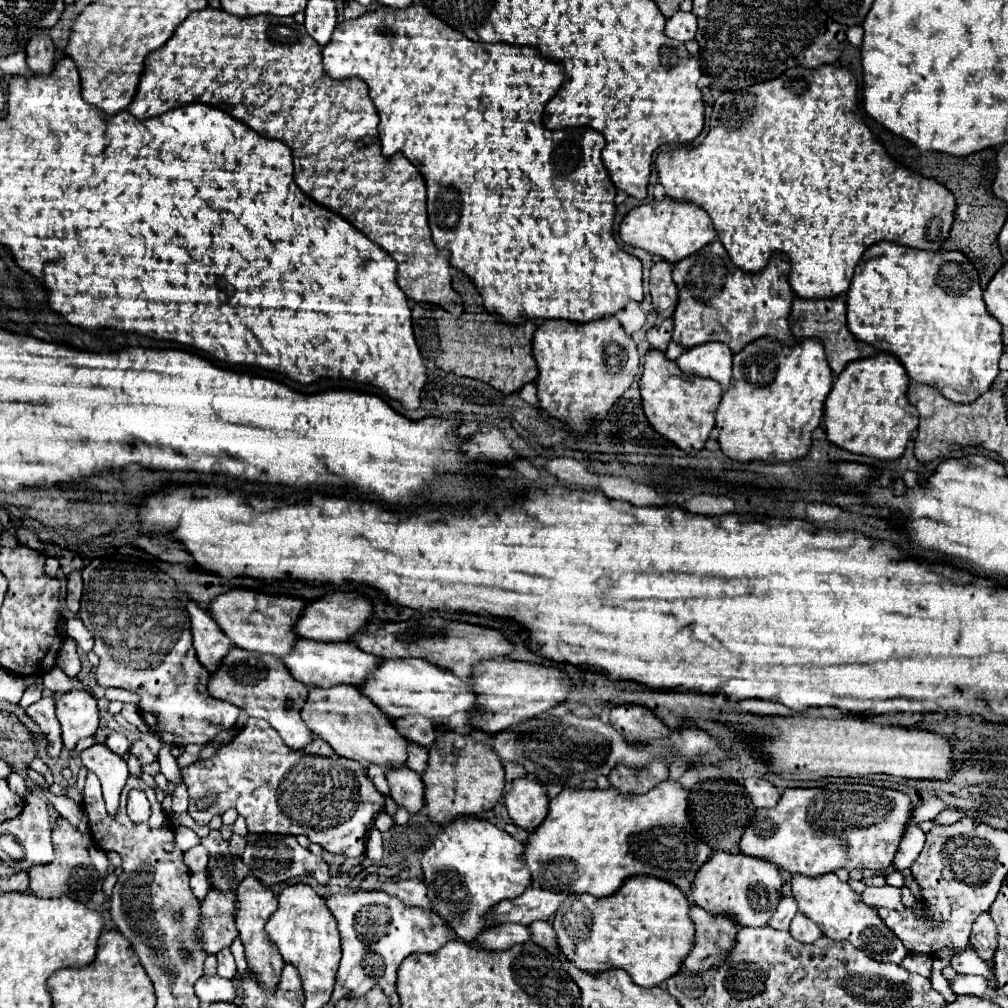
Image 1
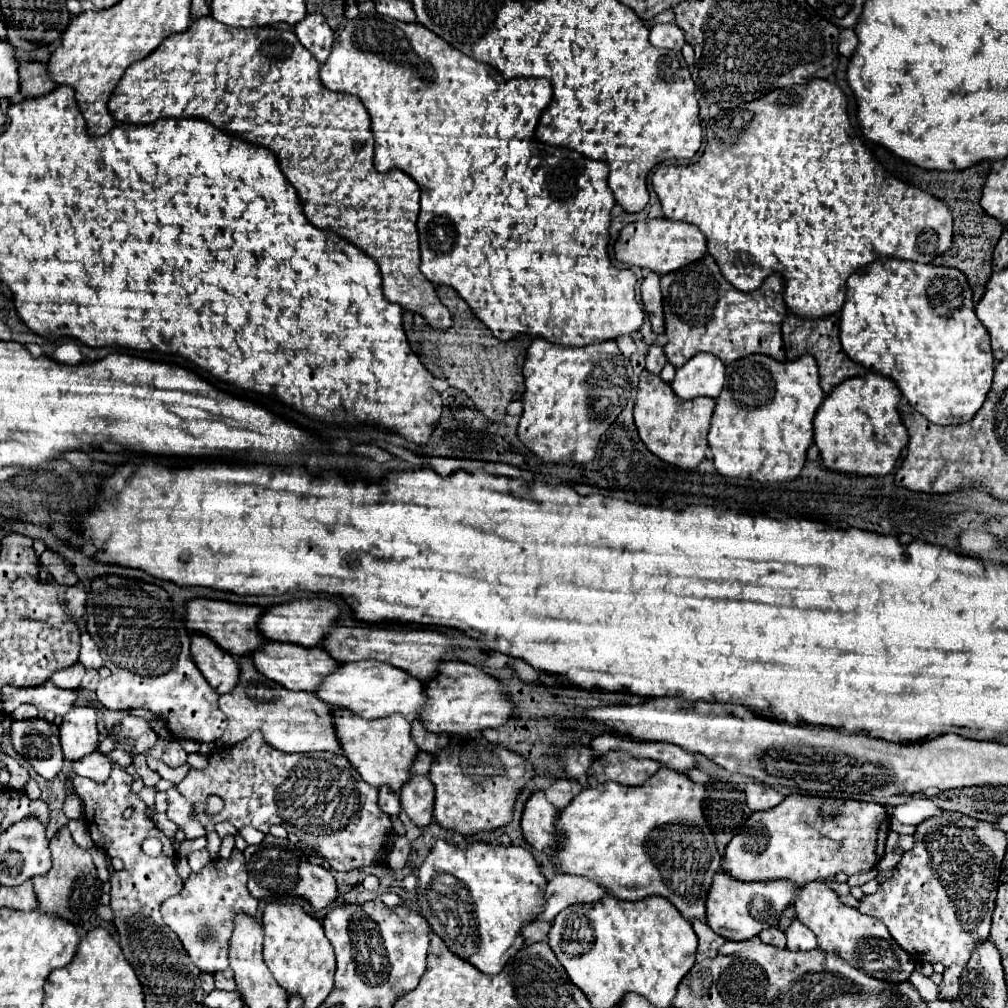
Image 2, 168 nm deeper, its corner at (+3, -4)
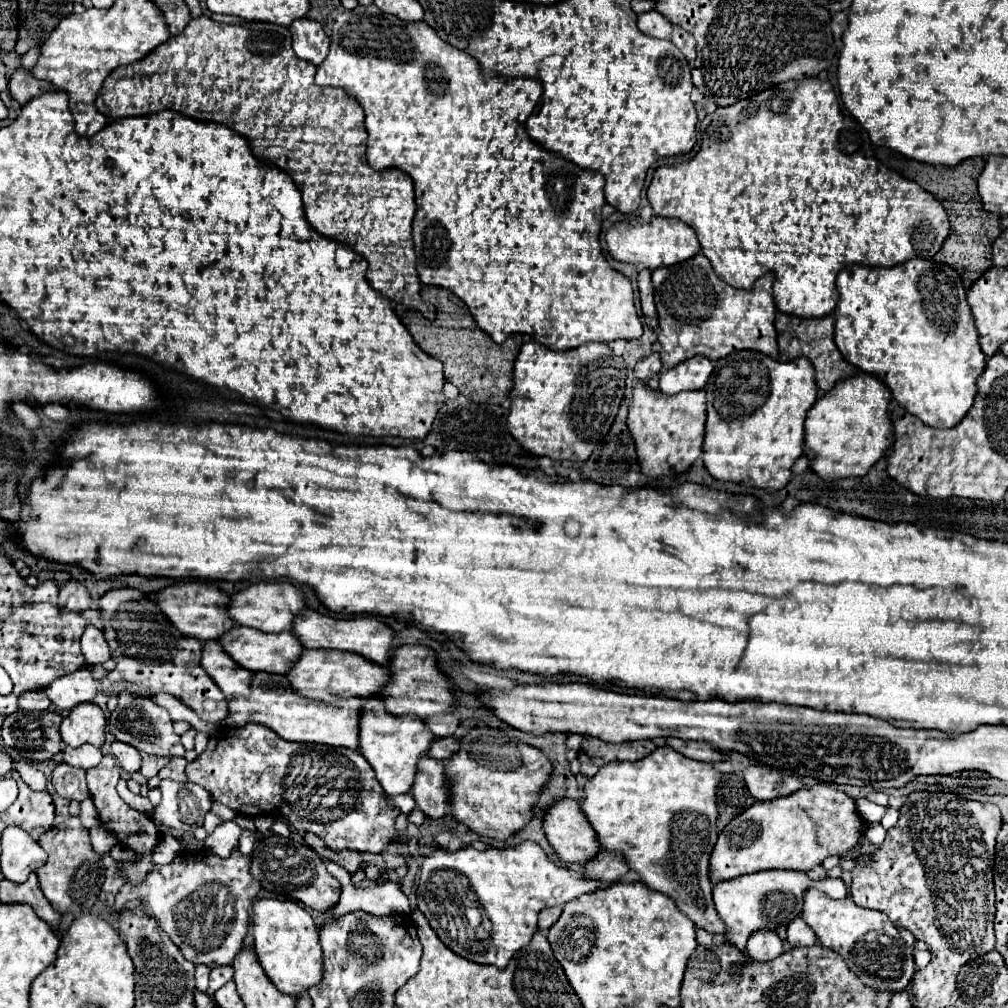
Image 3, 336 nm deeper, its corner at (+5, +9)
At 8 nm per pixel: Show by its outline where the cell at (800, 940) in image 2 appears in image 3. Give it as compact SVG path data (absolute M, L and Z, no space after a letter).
M799 916L793 918L787 926L787 940L791 946L811 946L817 942L815 932L811 930L811 926L807 926L807 922Z

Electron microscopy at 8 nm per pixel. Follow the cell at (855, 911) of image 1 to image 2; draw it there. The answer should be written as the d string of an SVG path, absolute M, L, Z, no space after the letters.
M813 881L797 891L795 899L795 911L797 919L809 927L817 935L817 945L825 953L835 953L837 957L845 959L849 965L853 965L859 971L865 971L867 975L887 981L887 983L905 983L909 981L915 961L909 953L905 953L895 939L889 935L887 927L875 919L859 913L853 907L847 907L839 901L837 893L827 887L825 881Z

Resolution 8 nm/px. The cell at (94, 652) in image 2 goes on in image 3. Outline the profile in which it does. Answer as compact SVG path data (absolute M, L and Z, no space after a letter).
M87 626L83 636L81 636L81 650L83 650L83 656L87 658L87 664L103 664L111 658L111 652L109 652L109 646L103 638L103 632L95 626Z

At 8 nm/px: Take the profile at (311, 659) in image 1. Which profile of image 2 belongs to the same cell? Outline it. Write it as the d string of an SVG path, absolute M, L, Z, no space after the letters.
M267 641L261 647L257 647L257 651L253 651L253 655L249 657L255 669L263 677L279 683L281 687L289 691L315 691L317 683L321 683L321 679L325 679L325 675L329 675L329 671L337 667L337 663L333 663L333 659L329 659L329 655L321 651L321 647L305 649L301 645L291 645L291 643L269 643Z

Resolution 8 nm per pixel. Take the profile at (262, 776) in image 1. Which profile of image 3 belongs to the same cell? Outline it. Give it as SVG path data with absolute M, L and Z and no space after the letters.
M245 724L237 730L235 736L223 736L217 732L209 738L209 746L205 752L197 756L197 760L189 762L185 768L187 780L203 786L215 802L221 802L245 816L259 816L267 812L279 812L287 818L291 830L297 832L313 832L317 834L327 848L333 852L341 850L359 850L361 854L379 854L387 850L389 842L395 838L395 818L399 810L389 806L383 794L379 780L375 778L373 768L361 756L359 750L349 748L327 748L327 746L307 746L297 742L287 742L279 738L273 730L259 724Z

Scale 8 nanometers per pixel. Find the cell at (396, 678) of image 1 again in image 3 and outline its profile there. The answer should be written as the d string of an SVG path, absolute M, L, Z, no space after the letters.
M305 649L299 662L287 674L291 686L307 698L329 700L329 698L371 698L387 686L387 666L371 664L359 654L347 654L333 649Z

